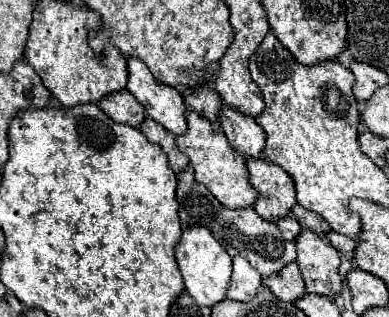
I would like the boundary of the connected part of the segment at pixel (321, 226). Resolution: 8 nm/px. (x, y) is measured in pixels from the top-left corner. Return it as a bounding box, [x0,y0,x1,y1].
[291,204,331,238]

